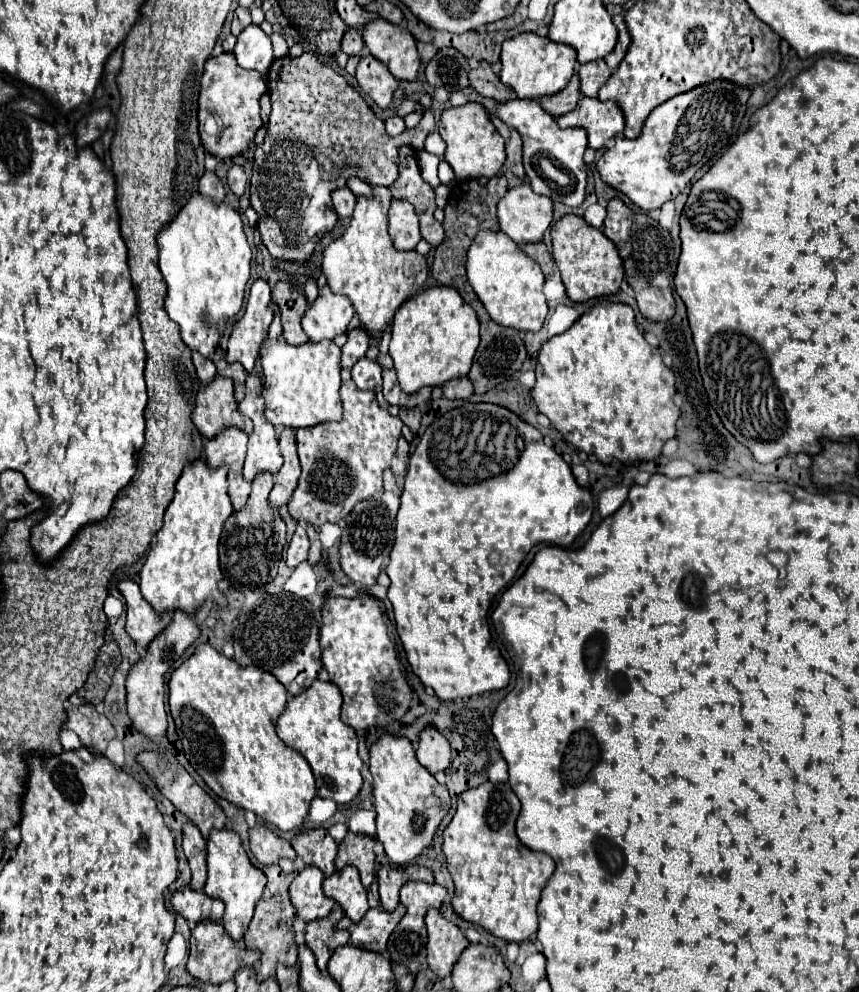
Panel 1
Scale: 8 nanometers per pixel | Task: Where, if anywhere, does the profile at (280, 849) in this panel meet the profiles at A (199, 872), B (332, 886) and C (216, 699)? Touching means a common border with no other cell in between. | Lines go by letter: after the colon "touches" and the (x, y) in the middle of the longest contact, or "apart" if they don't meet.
A: apart
B: apart
C: touches (270, 826)

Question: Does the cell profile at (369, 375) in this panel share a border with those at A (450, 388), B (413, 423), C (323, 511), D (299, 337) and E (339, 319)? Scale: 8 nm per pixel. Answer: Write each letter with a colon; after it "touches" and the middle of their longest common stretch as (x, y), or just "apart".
A: apart
B: apart
C: touches (359, 387)
D: apart
E: apart

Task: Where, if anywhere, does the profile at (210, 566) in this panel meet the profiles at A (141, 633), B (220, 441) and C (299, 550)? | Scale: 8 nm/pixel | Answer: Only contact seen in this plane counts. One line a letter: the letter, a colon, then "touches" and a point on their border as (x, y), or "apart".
A: touches (146, 600)
B: touches (226, 480)
C: apart

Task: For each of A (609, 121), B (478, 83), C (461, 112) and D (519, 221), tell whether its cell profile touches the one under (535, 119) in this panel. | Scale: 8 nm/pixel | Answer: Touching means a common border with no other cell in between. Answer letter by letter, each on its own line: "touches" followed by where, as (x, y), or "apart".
A: touches (573, 127)
B: touches (489, 97)
C: touches (470, 101)
D: touches (537, 192)

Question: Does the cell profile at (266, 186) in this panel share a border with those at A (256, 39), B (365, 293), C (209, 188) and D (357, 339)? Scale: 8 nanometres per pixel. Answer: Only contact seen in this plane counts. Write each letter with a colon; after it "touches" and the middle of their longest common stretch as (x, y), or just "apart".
A: touches (269, 66)
B: touches (379, 184)
C: apart
D: apart

